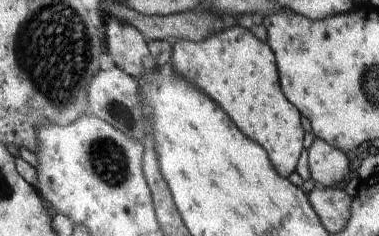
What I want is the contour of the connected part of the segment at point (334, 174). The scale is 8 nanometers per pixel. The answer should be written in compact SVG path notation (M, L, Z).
M315 138L308 149L308 164L314 183L323 188L341 183L350 170L349 158L321 138Z

